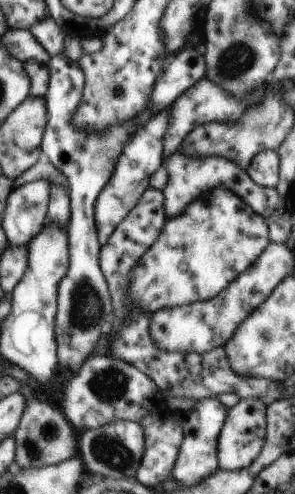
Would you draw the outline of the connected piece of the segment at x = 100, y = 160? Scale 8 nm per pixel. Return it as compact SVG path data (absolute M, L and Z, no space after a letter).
M64 53L52 56L50 62L51 82L45 101L47 125L42 139L41 152L55 169L62 171L70 183L70 221L68 231L68 271L58 283L57 315L54 335L58 374L63 380L74 377L86 365L86 361L99 349L103 335L112 323L112 301L110 285L99 264L100 243L95 223L95 204L110 175L113 175L116 157L124 151L130 135L136 131L136 123L108 129L104 135L84 135L70 123L74 111L82 101L85 76L78 63L70 61Z

